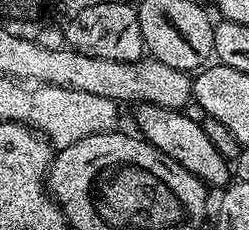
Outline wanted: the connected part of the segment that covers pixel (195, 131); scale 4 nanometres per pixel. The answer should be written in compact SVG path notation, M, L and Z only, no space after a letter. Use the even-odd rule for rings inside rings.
M140 103L136 107L137 110L137 126L140 137L151 143L159 152L163 152L167 156L171 156L171 160L175 160L179 164L183 164L183 168L187 168L187 172L191 172L206 187L224 188L231 182L231 162L230 159L220 155L219 150L215 148L215 144L211 144L205 129L202 128L200 121L195 117L188 118L185 112L181 110L168 110L167 108L159 108L155 104Z

